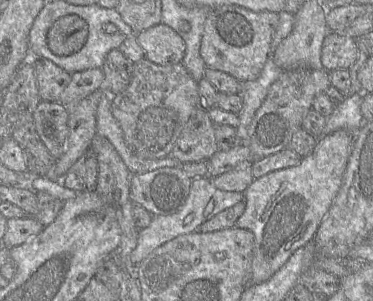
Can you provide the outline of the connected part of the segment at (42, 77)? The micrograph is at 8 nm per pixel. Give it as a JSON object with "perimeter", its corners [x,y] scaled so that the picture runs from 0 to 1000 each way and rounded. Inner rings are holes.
{"perimeter":[[[126,193],[86,196],[110,332],[158,339],[193,246]]]}

